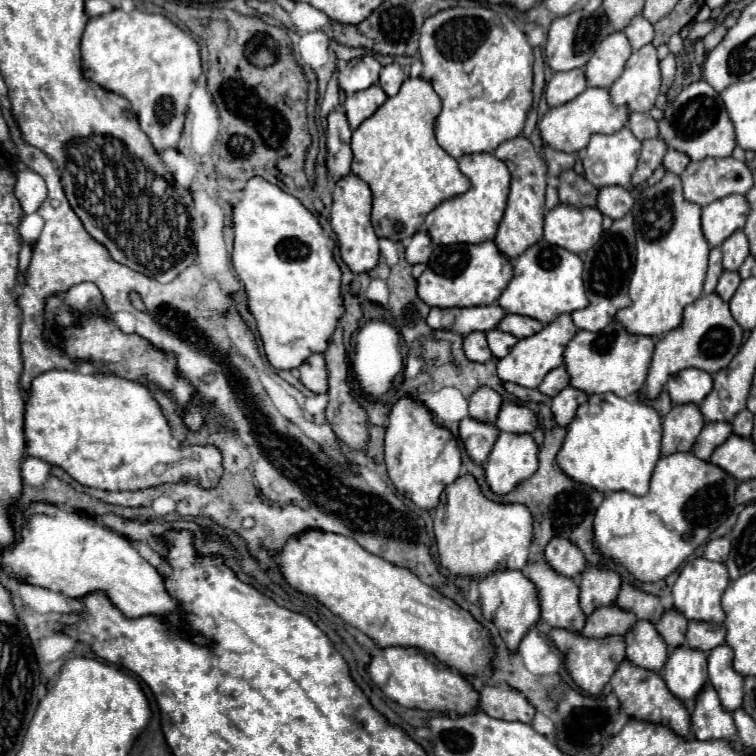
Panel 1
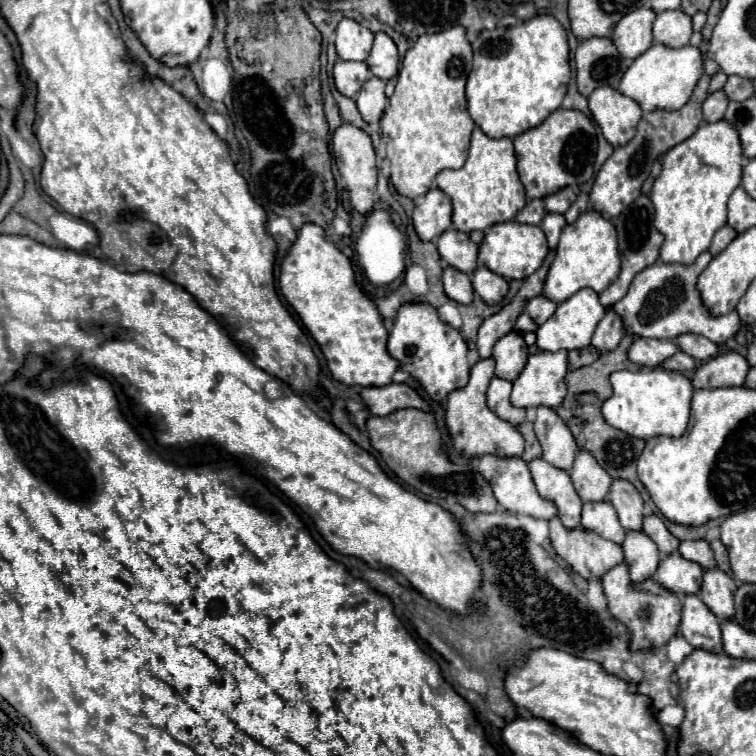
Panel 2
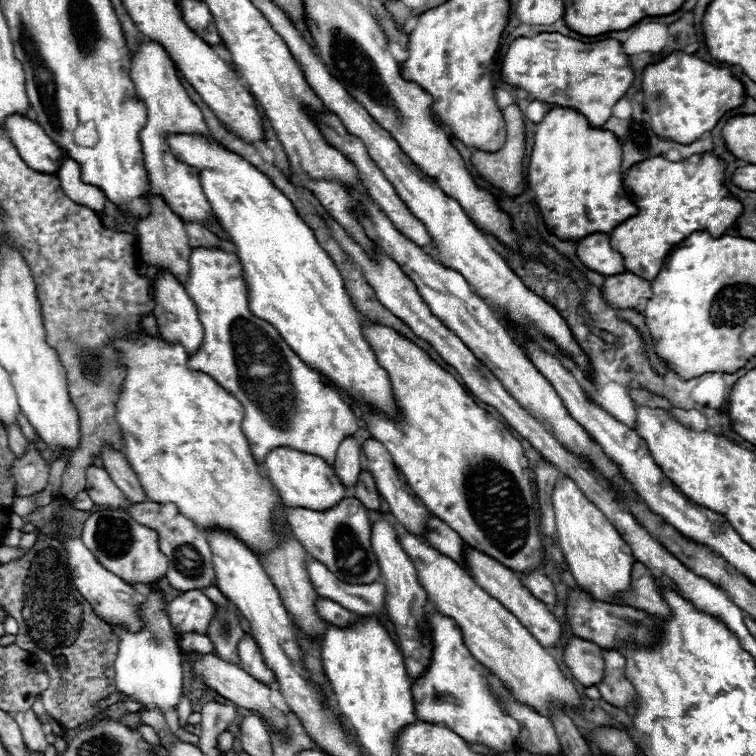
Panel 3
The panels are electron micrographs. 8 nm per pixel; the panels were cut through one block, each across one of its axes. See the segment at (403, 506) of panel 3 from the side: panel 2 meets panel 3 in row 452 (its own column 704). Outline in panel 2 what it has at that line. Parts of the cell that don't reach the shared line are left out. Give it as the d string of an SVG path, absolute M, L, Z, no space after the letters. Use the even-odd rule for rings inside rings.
M726 352L710 358L706 364L696 368L696 374L692 378L692 386L698 388L730 388L730 386L742 386L744 378L748 374L750 366L746 358L738 352Z

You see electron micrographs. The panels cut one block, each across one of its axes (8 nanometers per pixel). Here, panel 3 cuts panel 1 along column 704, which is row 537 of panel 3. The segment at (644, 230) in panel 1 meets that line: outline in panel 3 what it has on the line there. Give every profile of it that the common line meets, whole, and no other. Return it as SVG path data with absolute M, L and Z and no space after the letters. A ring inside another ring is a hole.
M140 330L134 338L112 340L112 346L122 352L122 364L126 366L124 390L116 402L116 422L122 428L124 456L138 476L148 500L176 504L184 516L192 516L204 530L210 526L226 528L254 552L272 548L276 536L270 532L270 516L280 502L280 496L270 480L258 472L250 444L242 434L242 404L208 374L190 370L186 366L186 350L182 344L170 344L162 336L150 336Z

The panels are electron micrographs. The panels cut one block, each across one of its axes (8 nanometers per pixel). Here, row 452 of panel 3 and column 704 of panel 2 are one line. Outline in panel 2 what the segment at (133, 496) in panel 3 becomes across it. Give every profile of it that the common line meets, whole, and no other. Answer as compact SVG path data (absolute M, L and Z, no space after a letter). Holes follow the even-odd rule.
M722 90L710 94L704 104L702 104L702 116L704 122L718 122L724 116L724 108L728 108L728 98L724 96Z

